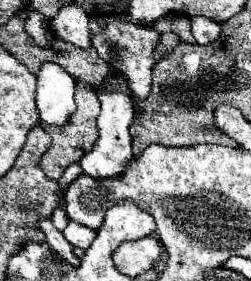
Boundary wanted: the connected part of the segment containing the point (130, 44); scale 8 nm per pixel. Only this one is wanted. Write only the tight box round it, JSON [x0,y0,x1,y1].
[92,17,160,117]

